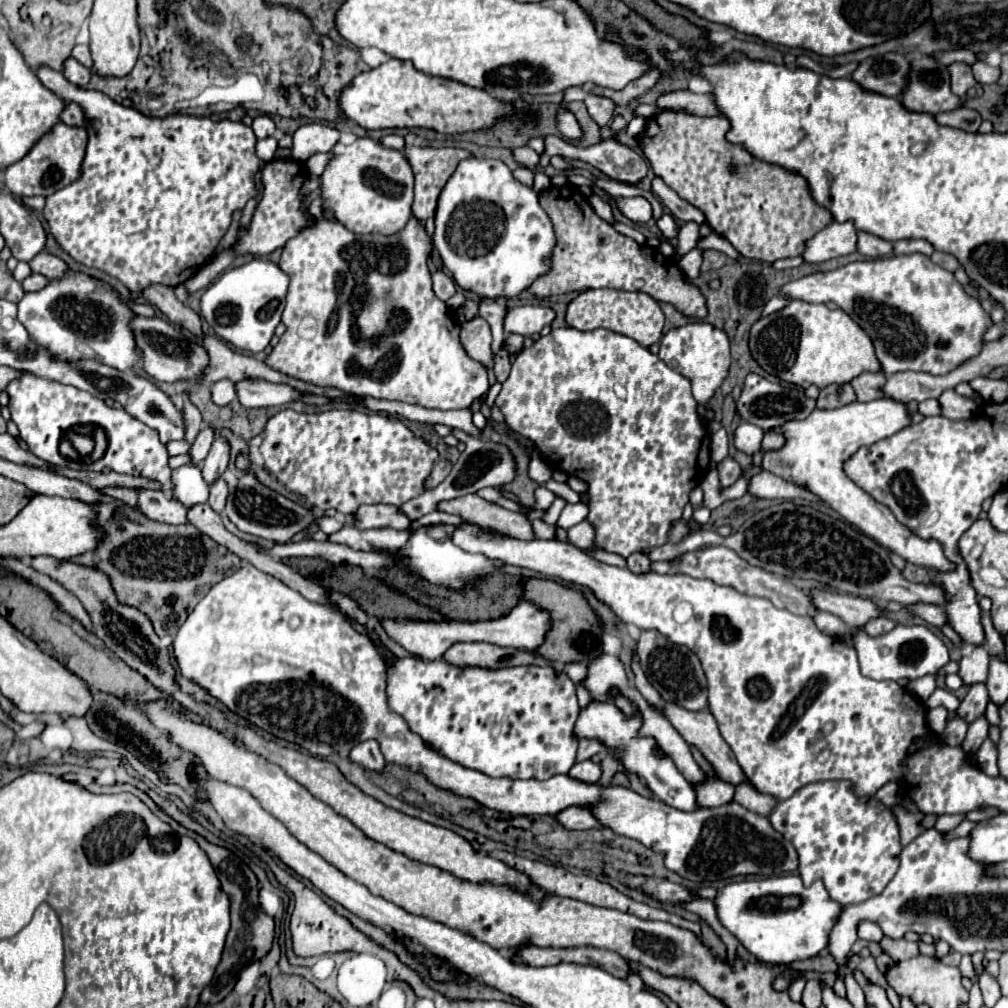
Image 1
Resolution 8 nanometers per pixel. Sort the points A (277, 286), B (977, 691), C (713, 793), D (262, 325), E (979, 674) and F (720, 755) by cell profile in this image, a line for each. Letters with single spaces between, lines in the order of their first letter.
A D
B
C
E
F

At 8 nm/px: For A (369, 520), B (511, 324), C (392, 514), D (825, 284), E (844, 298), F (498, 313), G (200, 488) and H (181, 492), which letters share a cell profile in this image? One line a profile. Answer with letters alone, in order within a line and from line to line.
A C
B
D E
F
G H

